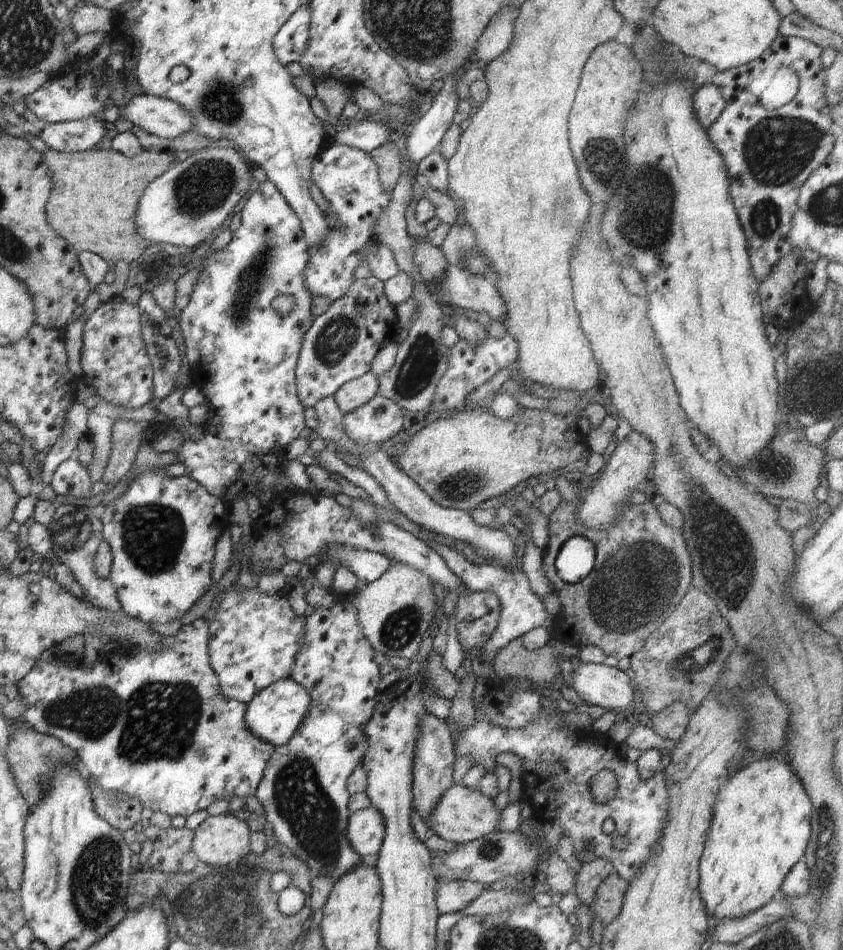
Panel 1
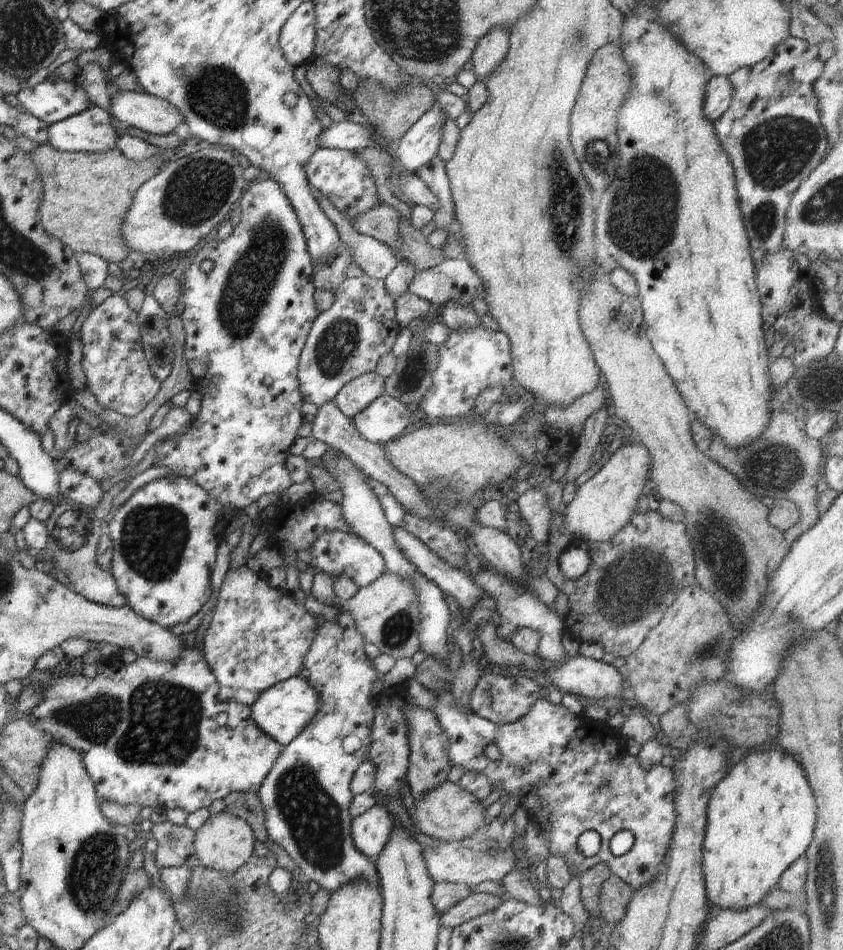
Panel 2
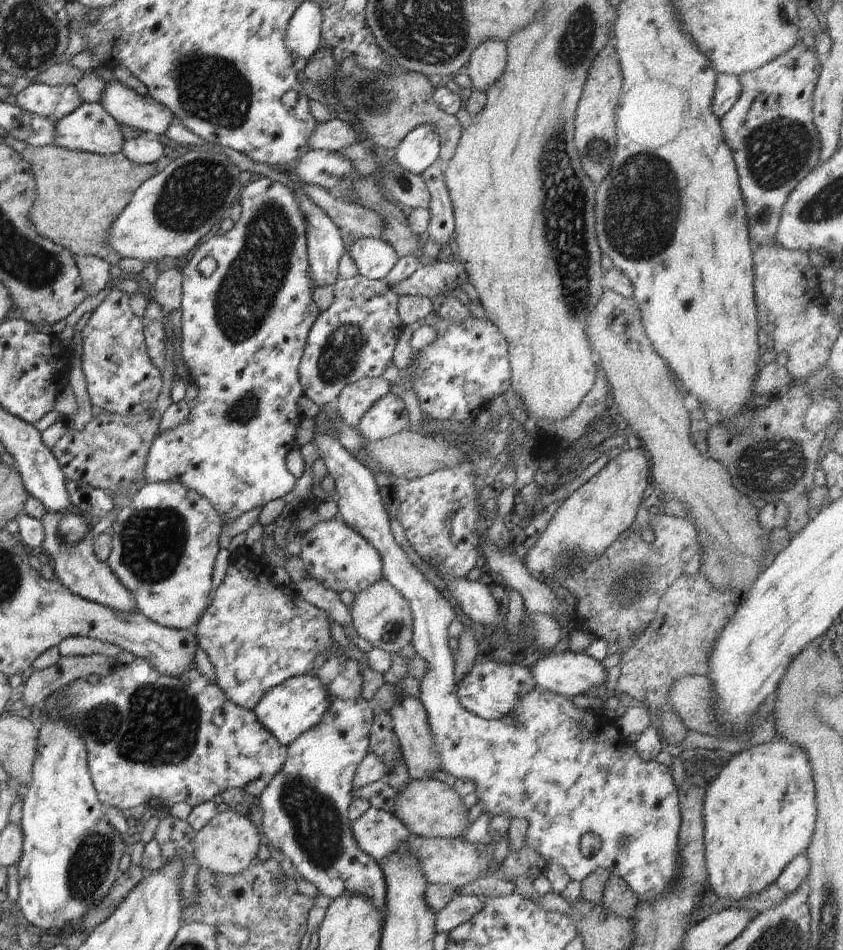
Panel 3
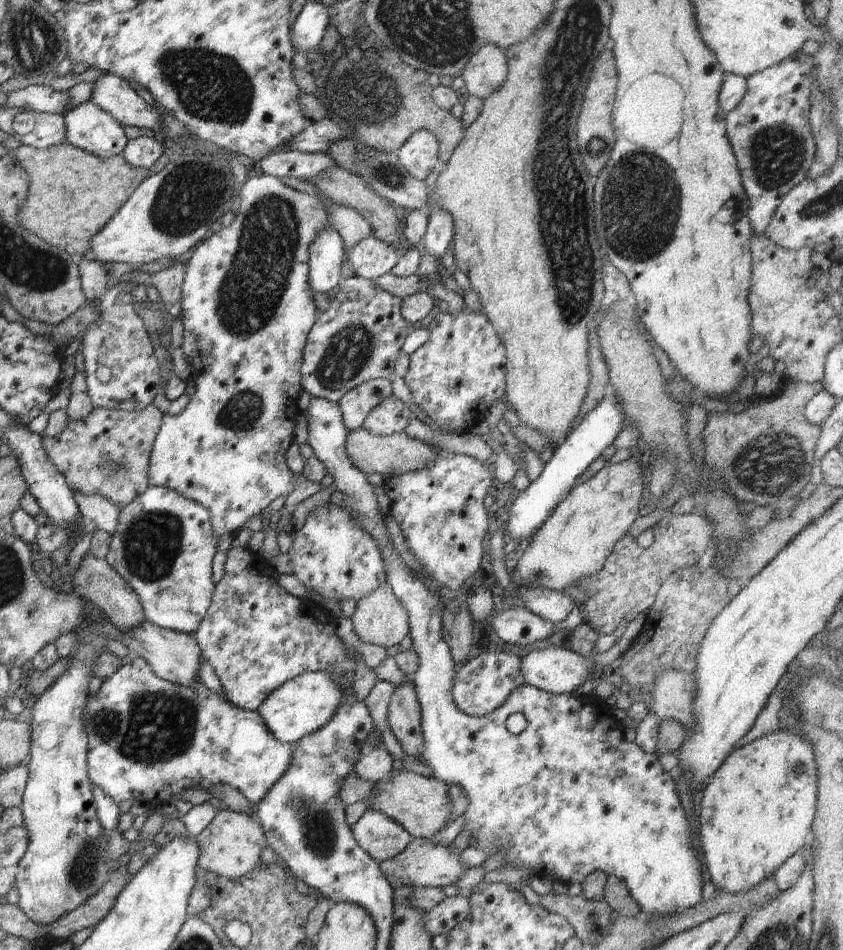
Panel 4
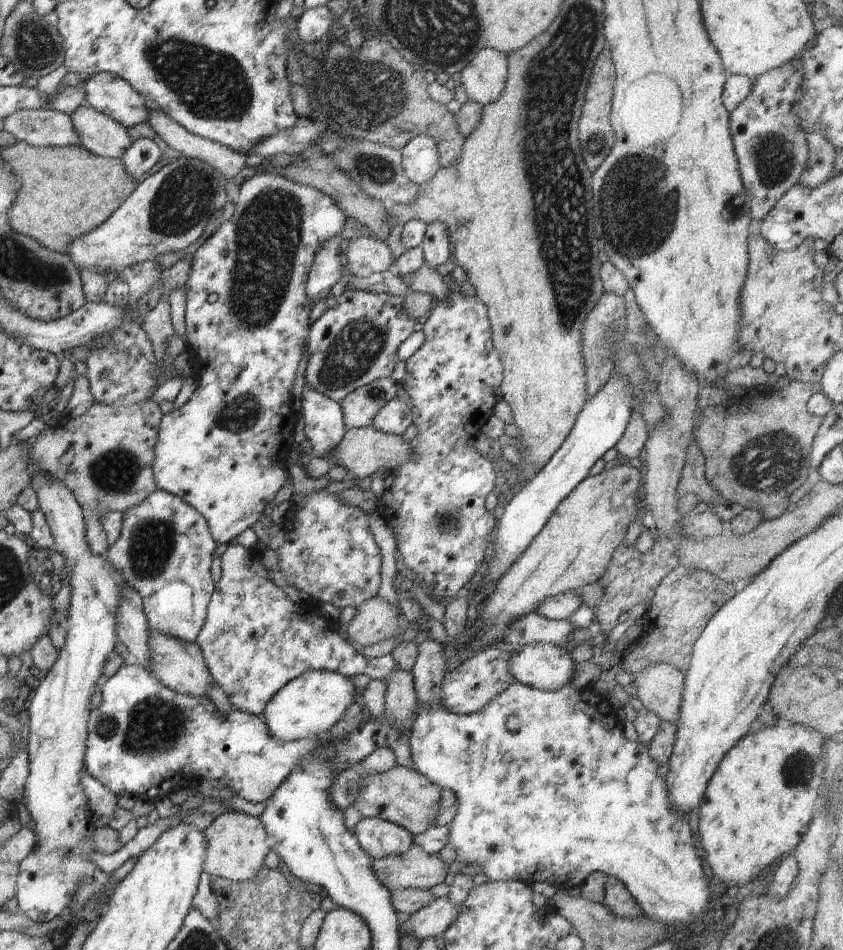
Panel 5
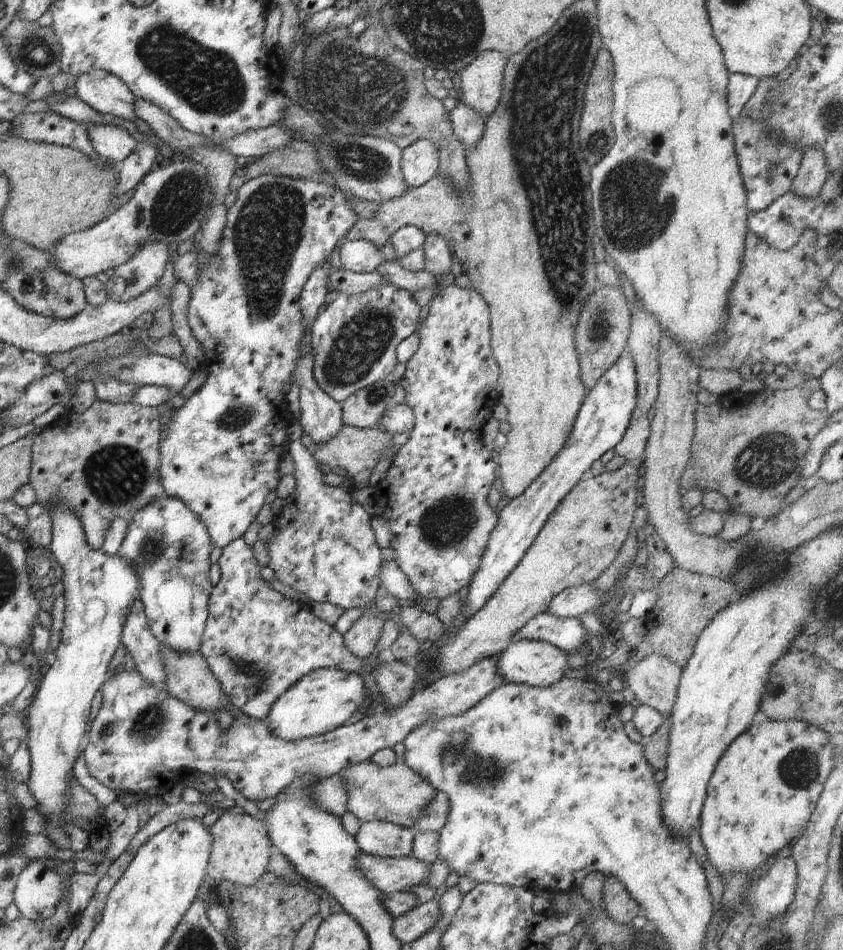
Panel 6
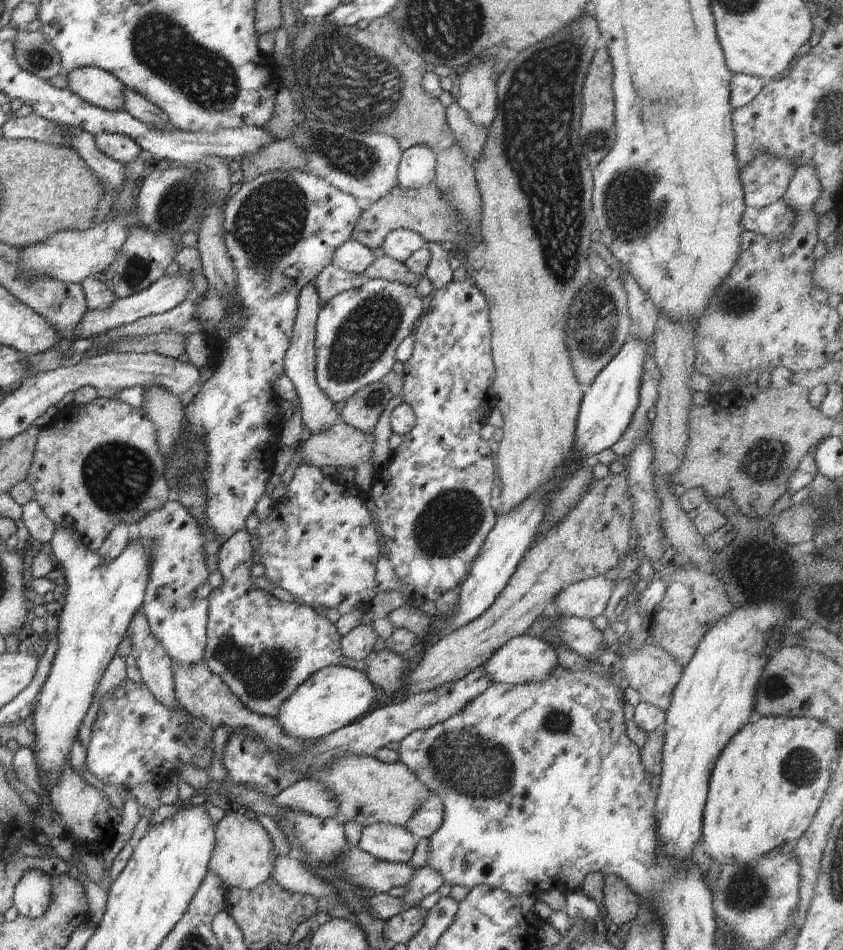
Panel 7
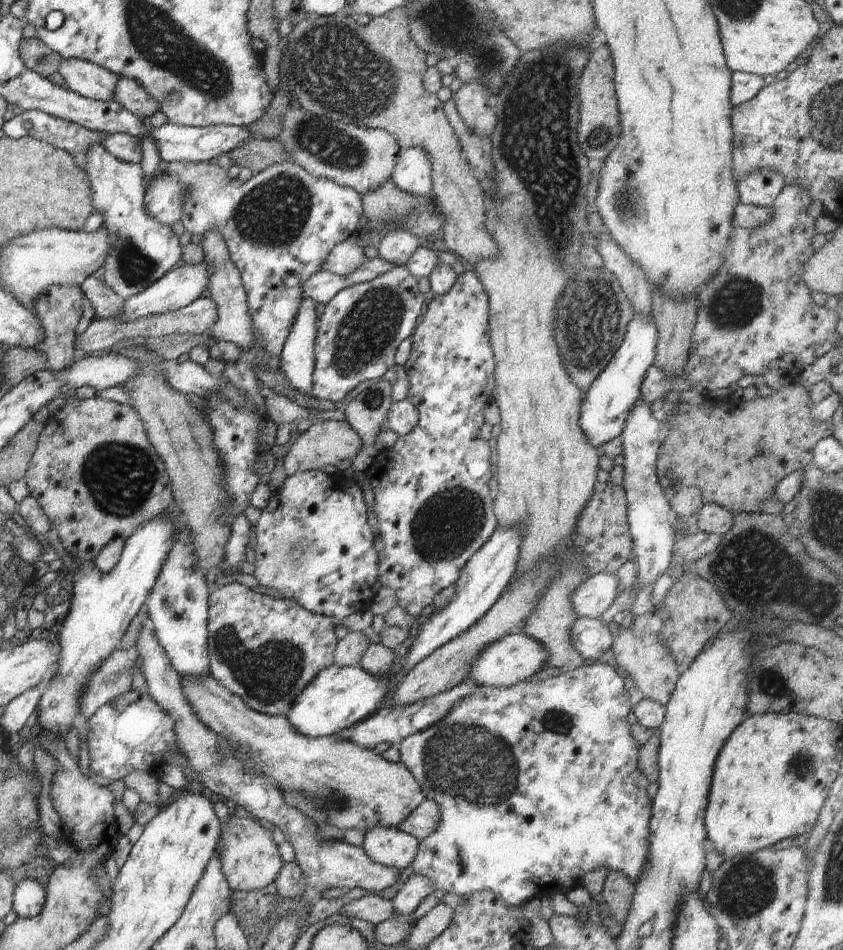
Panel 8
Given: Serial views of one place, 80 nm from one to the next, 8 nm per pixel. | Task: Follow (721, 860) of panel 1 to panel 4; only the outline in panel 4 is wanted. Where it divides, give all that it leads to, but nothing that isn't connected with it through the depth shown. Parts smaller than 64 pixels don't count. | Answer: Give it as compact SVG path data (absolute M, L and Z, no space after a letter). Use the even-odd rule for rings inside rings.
M778 730L732 750L712 775L711 782L702 788L696 803L707 883L716 890L732 894L760 885L772 877L785 860L805 850L813 841L811 828L817 805L817 766L811 743L794 732Z

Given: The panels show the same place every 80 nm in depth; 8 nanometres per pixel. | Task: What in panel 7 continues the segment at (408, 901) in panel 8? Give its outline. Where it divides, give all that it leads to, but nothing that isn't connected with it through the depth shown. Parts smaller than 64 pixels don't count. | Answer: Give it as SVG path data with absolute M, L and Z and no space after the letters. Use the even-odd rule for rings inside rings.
M430 865L418 867L412 880L406 886L406 894L402 897L407 908L419 906L426 896L442 886L442 875Z

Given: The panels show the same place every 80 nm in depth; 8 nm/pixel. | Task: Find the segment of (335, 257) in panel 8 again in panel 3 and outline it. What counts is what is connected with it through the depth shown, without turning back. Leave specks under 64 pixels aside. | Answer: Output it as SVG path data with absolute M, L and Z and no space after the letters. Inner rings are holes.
M374 237L350 242L347 251L354 260L359 274L374 280L384 280L399 259L388 241Z

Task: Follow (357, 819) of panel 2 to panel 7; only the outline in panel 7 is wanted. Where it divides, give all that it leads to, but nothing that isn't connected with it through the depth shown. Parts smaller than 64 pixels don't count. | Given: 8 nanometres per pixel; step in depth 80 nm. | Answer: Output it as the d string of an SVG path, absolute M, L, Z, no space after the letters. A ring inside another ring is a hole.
M374 823L364 827L357 846L374 858L393 863L409 862L417 839L406 828L390 823Z

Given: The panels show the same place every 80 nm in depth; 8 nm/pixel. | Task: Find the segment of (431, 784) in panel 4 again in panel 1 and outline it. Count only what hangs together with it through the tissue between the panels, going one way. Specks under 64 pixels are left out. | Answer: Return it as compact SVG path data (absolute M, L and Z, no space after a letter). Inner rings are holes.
M452 785L444 795L441 796L437 808L429 817L429 834L436 834L444 840L465 845L469 842L486 837L487 834L495 833L499 830L501 820L501 810L496 806L493 798L468 788L464 785Z

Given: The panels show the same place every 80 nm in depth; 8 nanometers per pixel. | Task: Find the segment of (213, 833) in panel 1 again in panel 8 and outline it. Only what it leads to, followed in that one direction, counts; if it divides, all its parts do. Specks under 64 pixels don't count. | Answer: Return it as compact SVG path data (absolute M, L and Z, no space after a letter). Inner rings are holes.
M230 817L226 824L222 825L222 834L215 852L222 862L222 872L233 892L258 891L270 886L280 876L280 870L285 863L272 832L250 818Z

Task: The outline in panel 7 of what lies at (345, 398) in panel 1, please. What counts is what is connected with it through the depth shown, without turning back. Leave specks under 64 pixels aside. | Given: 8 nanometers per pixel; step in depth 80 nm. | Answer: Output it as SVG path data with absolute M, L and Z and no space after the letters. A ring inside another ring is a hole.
M382 381L370 383L360 388L340 405L340 415L344 423L372 434L384 408L393 397L388 385Z

